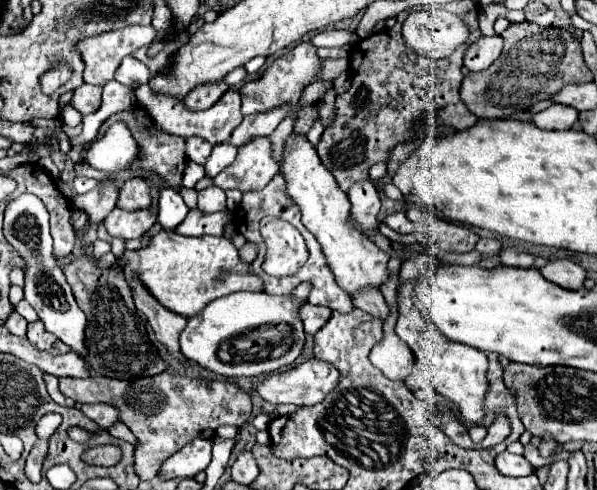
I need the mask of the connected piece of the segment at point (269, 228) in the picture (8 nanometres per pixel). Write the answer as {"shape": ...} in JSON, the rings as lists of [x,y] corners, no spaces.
{"shape":[[[262,218],[260,232],[266,244],[262,270],[278,278],[296,274],[309,256],[302,234],[278,218]]]}

